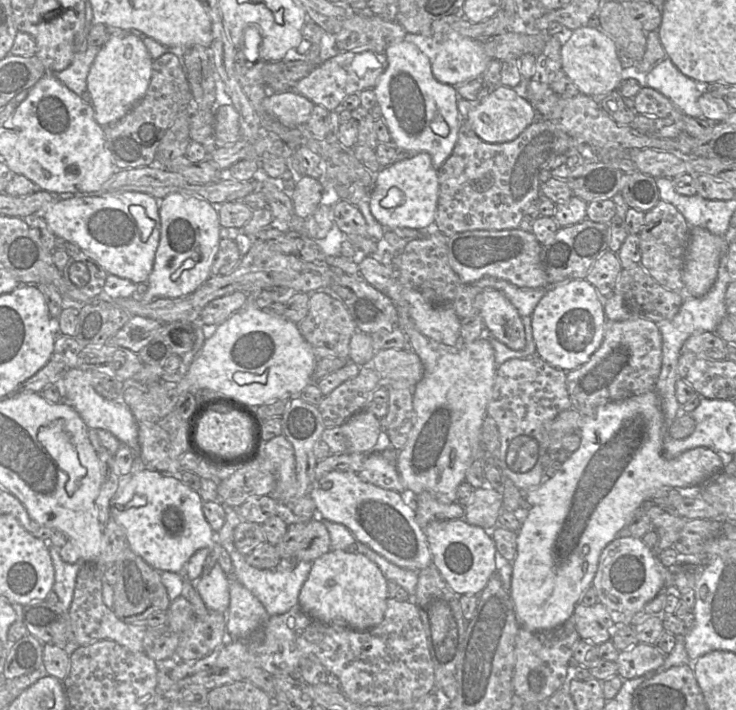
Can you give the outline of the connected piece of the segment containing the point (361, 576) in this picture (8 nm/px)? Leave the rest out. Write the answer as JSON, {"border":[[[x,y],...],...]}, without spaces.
{"border":[[[331,549],[311,563],[298,605],[310,617],[333,628],[366,631],[384,619],[388,597],[387,579],[374,562],[363,554]]]}

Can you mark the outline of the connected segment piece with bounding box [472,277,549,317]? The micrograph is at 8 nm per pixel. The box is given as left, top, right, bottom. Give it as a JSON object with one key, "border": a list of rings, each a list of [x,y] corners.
{"border":[[[484,277],[472,285],[476,285],[482,289],[491,288],[500,291],[513,304],[521,317],[532,315],[536,305],[549,288],[518,287],[506,280],[494,277]]]}

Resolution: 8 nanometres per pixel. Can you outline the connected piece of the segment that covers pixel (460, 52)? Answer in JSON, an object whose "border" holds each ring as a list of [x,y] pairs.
{"border":[[[449,34],[431,64],[432,74],[441,83],[456,86],[482,76],[490,59],[478,41]]]}

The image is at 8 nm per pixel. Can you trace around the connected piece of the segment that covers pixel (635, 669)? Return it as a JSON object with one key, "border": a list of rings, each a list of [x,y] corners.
{"border":[[[638,643],[619,651],[615,661],[617,675],[622,680],[641,677],[649,672],[657,672],[663,665],[665,656],[655,645]]]}

